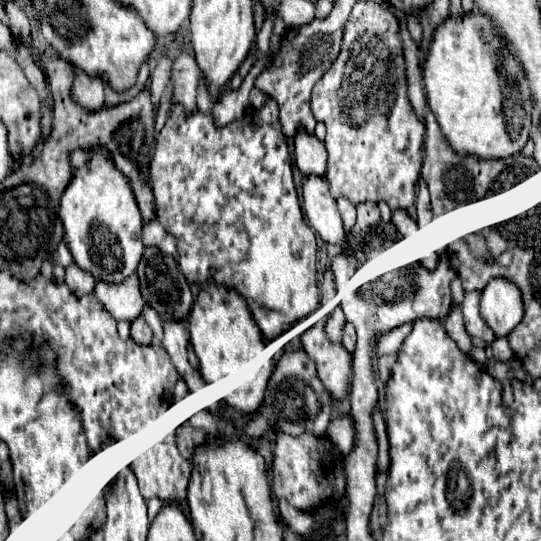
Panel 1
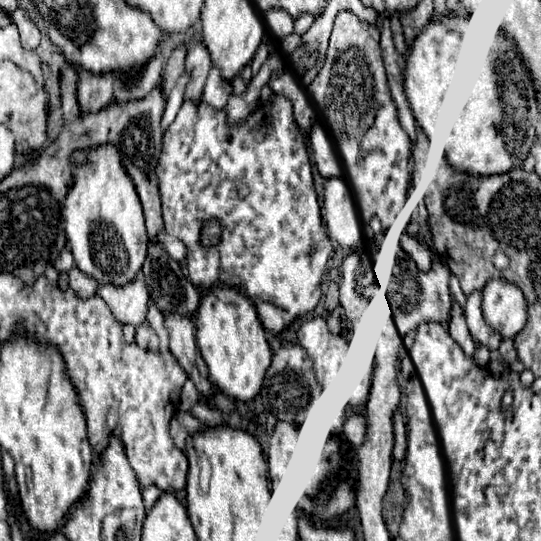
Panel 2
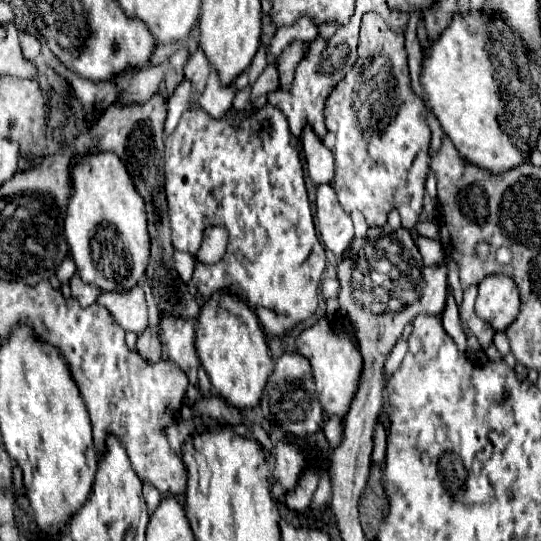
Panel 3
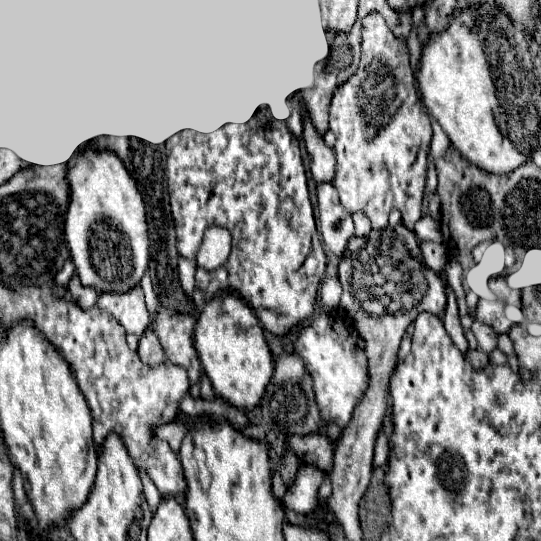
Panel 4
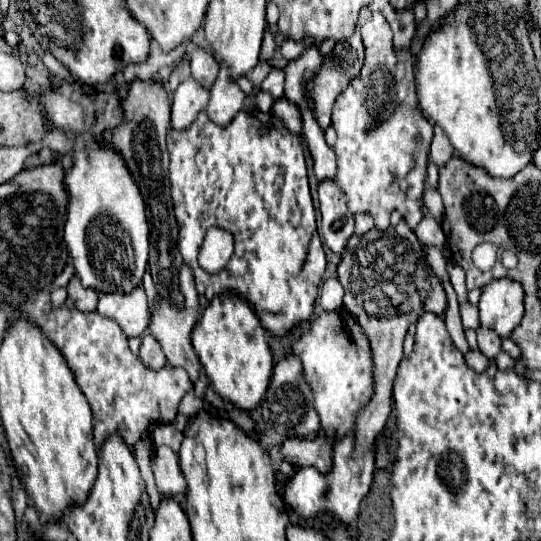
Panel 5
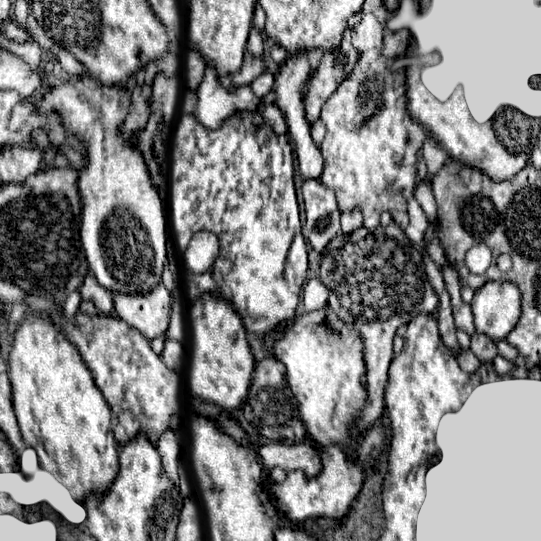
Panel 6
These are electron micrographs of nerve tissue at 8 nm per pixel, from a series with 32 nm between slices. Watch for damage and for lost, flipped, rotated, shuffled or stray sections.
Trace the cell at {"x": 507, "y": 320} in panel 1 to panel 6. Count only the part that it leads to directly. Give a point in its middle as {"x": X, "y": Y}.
{"x": 498, "y": 305}

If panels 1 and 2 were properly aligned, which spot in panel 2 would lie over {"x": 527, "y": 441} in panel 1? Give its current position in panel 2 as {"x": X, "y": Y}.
{"x": 517, "y": 440}

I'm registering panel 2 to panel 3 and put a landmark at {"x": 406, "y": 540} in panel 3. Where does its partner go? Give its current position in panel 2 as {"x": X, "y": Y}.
{"x": 428, "y": 537}

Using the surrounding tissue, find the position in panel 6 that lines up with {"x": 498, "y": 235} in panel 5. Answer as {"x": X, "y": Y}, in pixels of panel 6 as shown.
{"x": 492, "y": 235}

